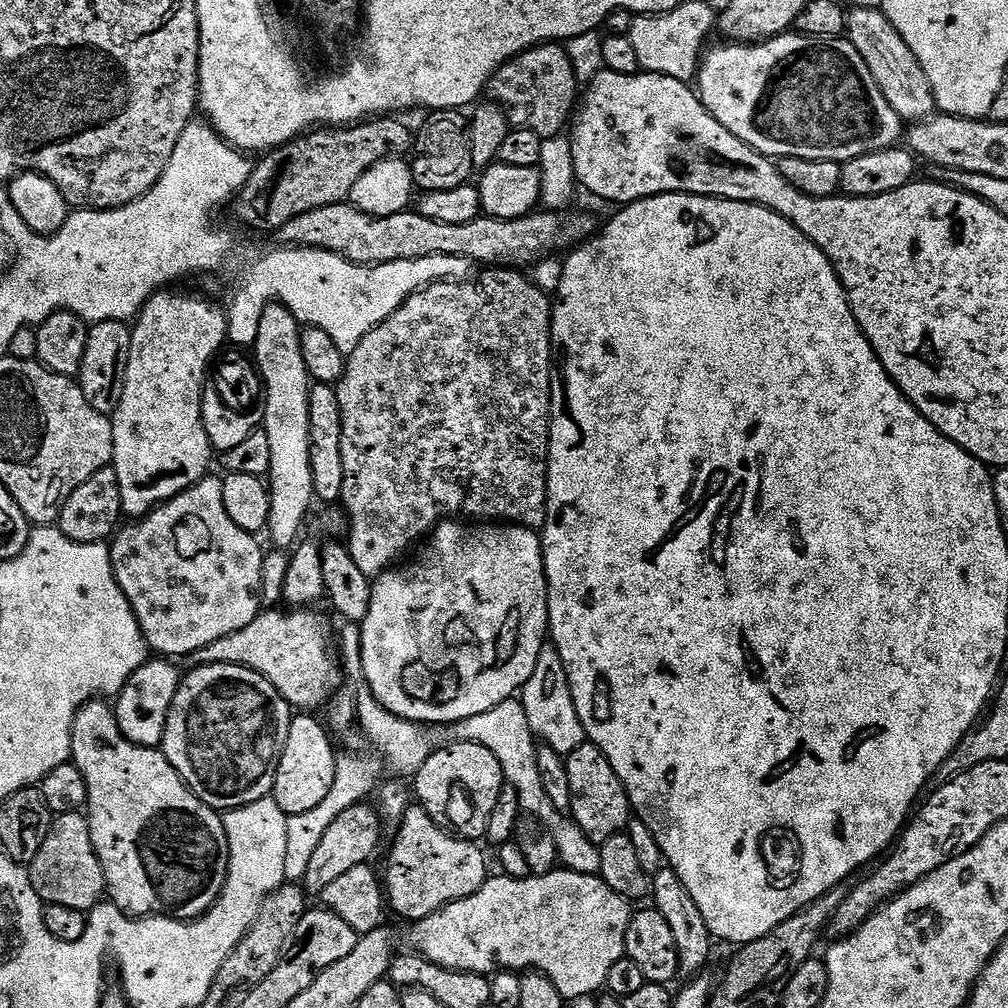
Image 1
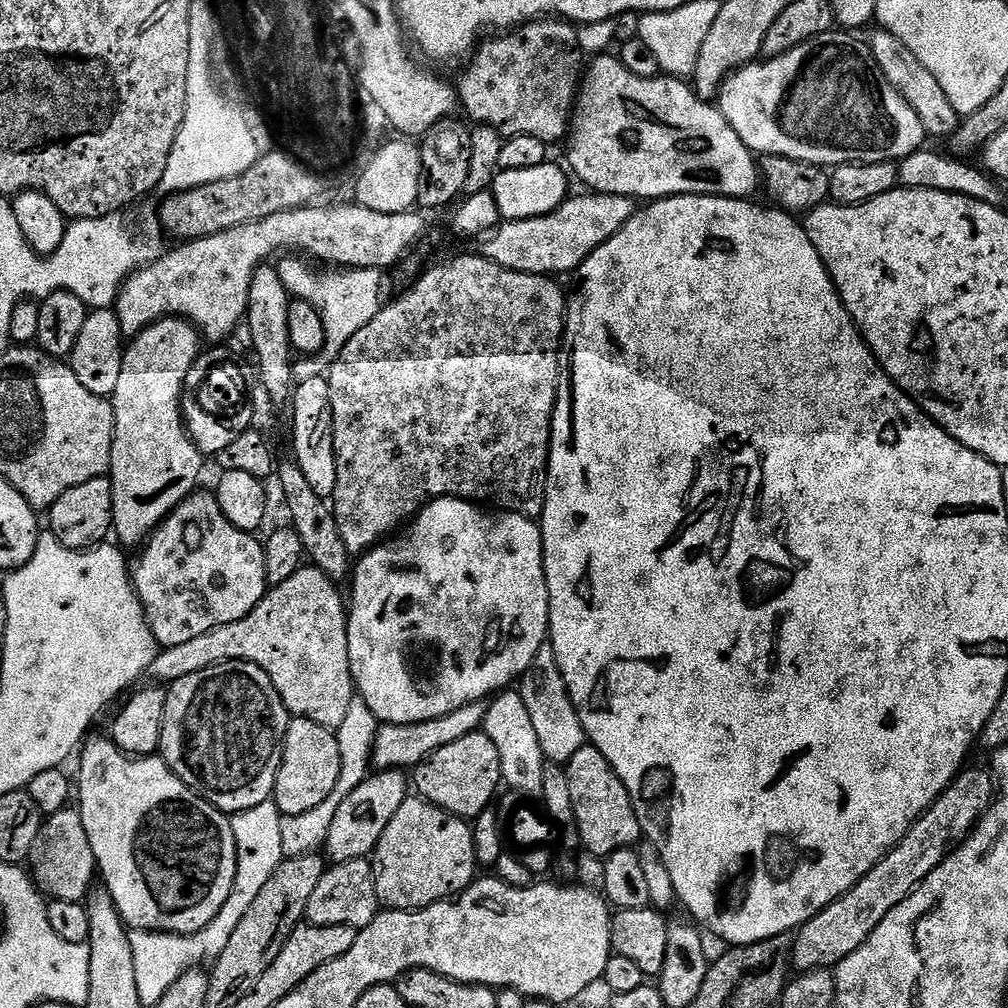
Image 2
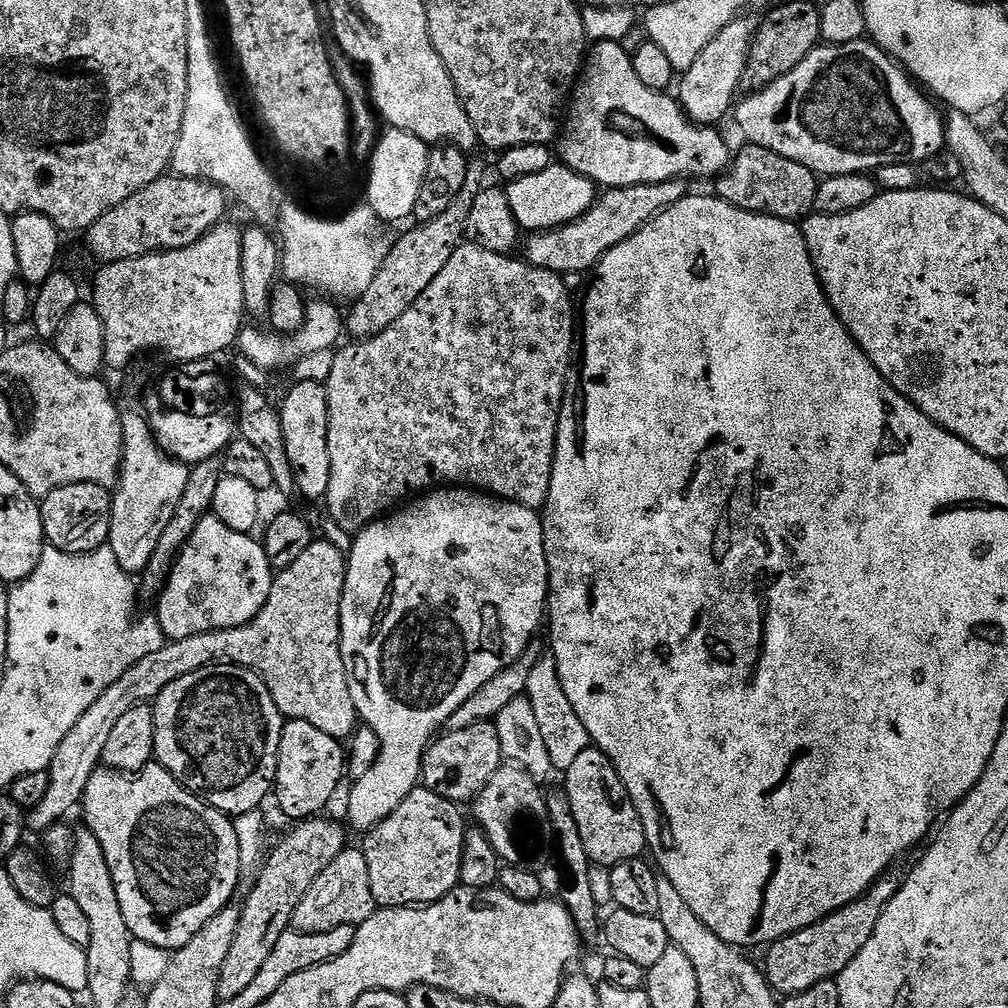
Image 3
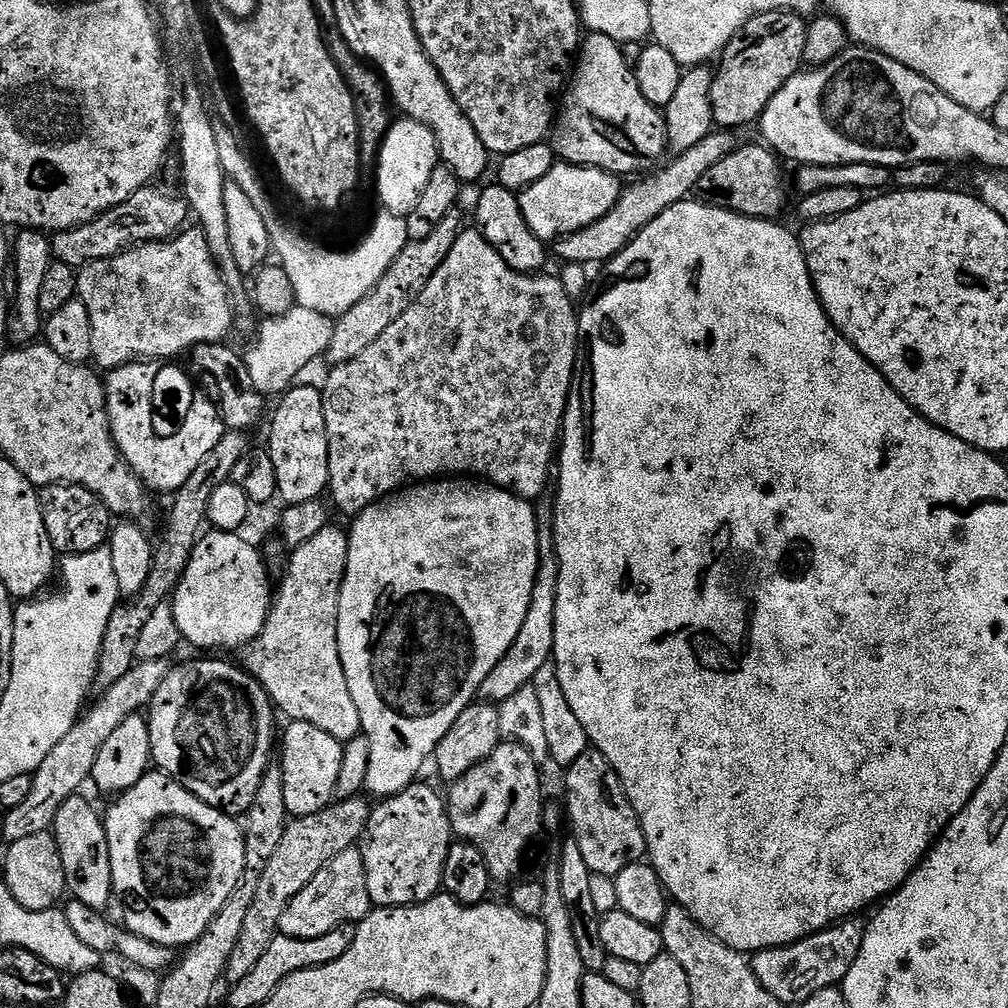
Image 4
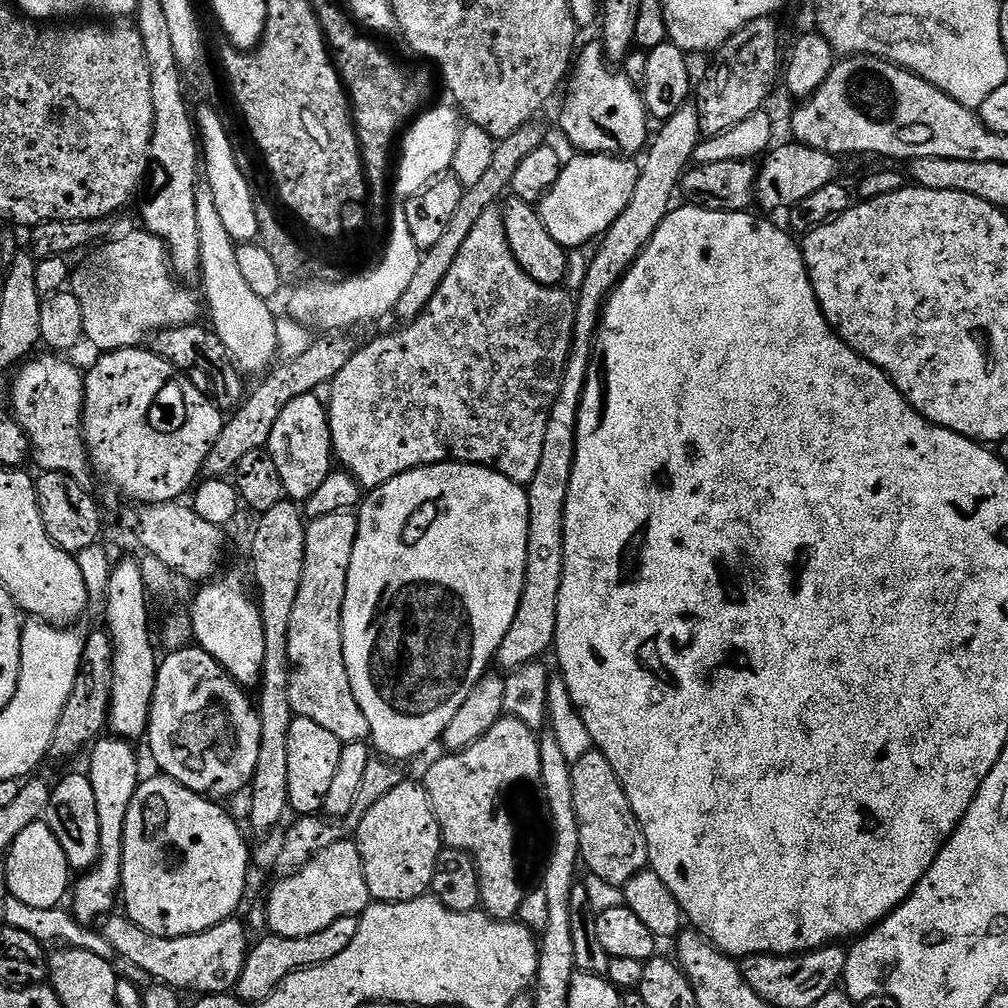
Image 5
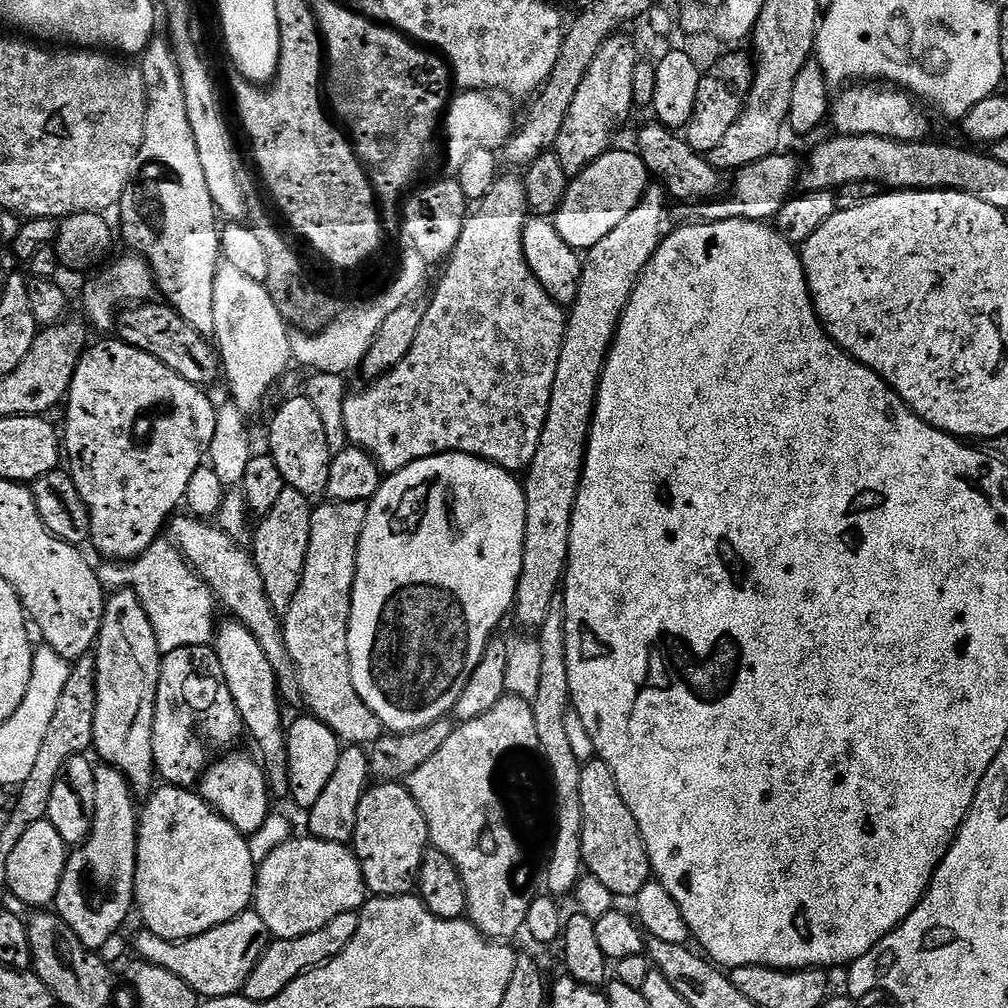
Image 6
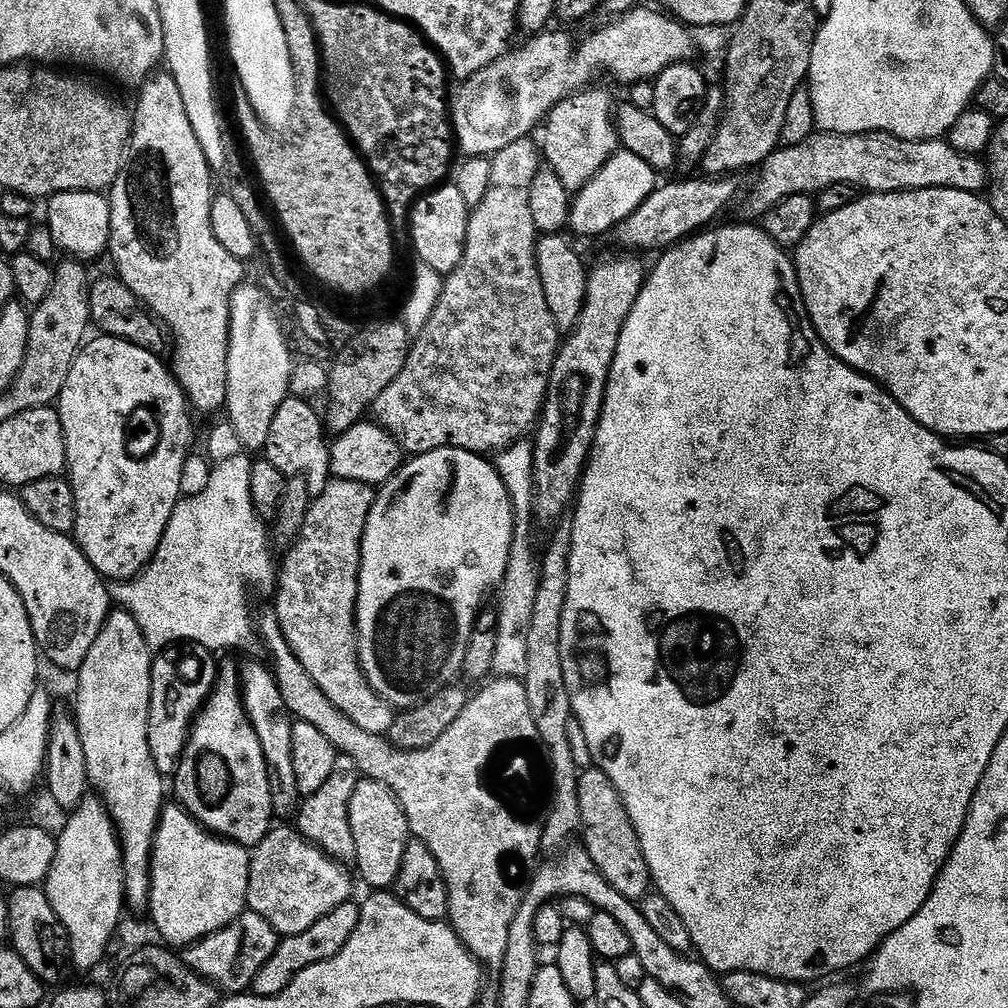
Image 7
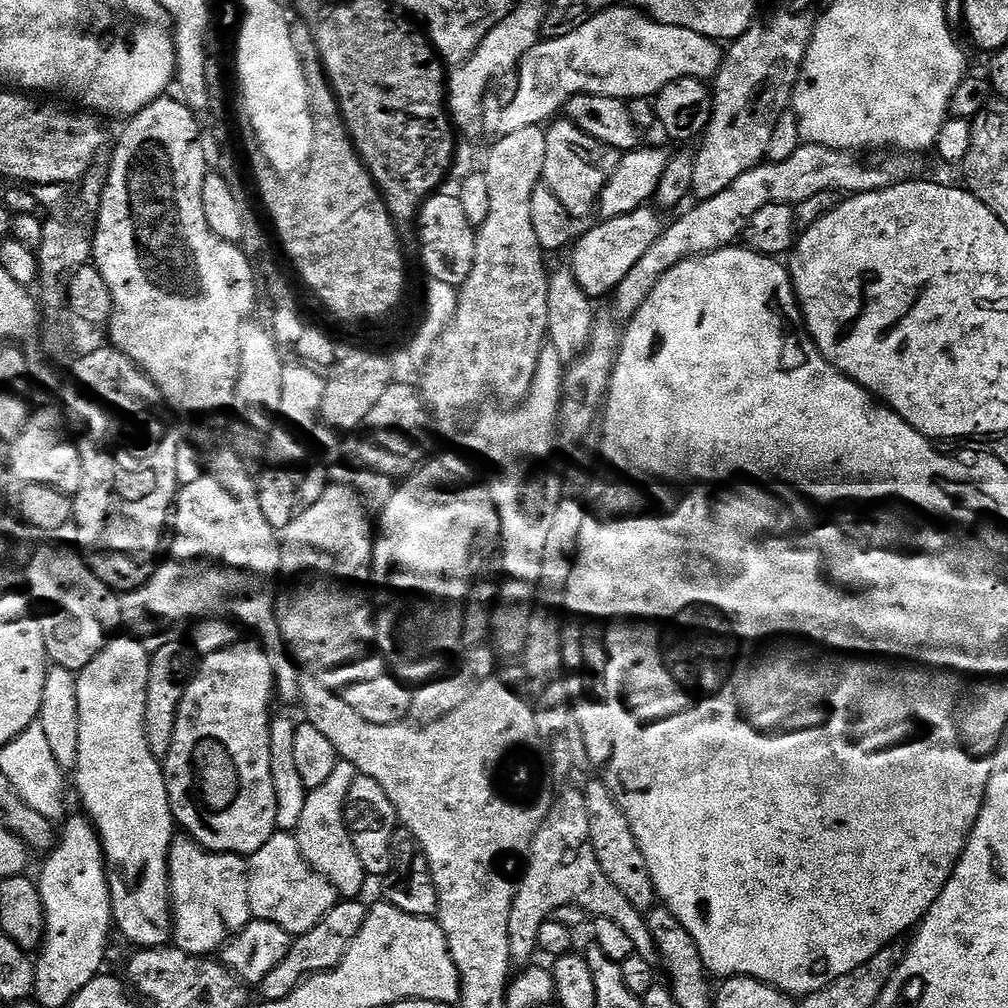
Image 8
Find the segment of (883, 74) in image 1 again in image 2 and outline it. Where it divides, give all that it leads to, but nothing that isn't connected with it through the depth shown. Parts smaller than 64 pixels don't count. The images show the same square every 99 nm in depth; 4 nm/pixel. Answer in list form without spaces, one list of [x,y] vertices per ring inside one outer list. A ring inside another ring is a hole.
[[[876,30],[872,37],[867,37],[866,43],[872,52],[874,62],[880,67],[890,86],[894,86],[894,90],[898,90],[898,94],[906,98],[914,114],[918,114],[925,133],[929,137],[951,137],[960,127],[962,117],[954,110],[954,106],[950,106],[950,98],[946,98],[942,86],[938,86],[934,74],[930,74],[930,70],[926,70],[926,66],[922,66],[922,62],[918,62],[918,58],[914,58],[914,54],[910,54],[910,50],[906,50],[906,46],[902,46],[902,42],[894,38],[894,34]]]

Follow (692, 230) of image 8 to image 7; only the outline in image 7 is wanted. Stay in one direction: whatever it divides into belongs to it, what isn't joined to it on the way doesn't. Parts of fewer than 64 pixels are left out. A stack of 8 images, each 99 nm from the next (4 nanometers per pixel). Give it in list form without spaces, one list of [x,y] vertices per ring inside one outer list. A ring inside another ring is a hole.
[[[817,131],[806,138],[806,142],[798,142],[798,146],[777,148],[764,161],[759,172],[756,193],[744,204],[744,212],[749,216],[745,217],[752,222],[759,221],[771,208],[792,196],[812,196],[839,184],[851,184],[853,188],[868,194],[913,192],[927,188],[949,188],[980,194],[990,184],[987,163],[975,156],[958,154],[947,139],[904,140],[888,132],[843,136]]]

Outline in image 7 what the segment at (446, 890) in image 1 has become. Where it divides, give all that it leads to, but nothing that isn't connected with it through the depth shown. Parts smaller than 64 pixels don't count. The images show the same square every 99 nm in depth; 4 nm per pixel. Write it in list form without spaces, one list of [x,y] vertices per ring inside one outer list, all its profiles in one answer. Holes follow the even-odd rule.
[[[362,778],[354,794],[350,798],[350,831],[354,834],[354,850],[356,851],[355,871],[360,871],[360,876],[369,884],[372,890],[388,890],[395,885],[399,871],[402,870],[402,856],[410,839],[408,819],[398,802],[398,798],[382,782]]]

